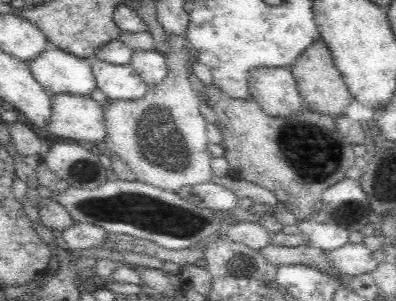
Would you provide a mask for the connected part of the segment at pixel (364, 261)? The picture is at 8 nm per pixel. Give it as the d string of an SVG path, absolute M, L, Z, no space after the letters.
M347 243L336 251L327 253L330 261L349 277L372 274L379 268L380 262L375 253L365 243Z

